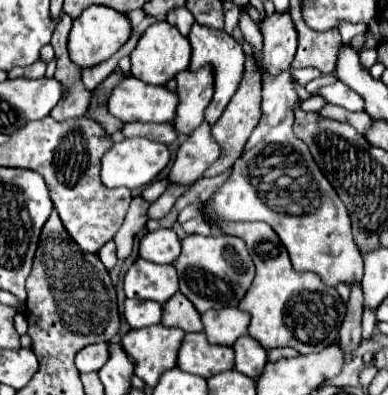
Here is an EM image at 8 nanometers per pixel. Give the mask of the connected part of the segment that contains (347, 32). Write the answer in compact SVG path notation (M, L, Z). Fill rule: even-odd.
M340 25L340 35L342 35L342 41L348 45L356 35L362 35L366 31L364 25Z

